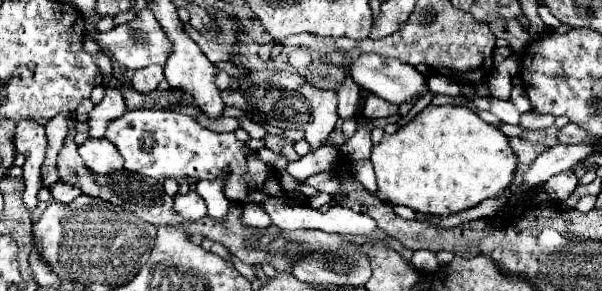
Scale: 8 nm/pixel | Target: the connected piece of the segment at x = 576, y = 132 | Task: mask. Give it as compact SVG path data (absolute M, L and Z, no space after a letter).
M567 123L559 129L557 139L559 143L579 143L581 139L585 139L585 131L581 131L581 127L577 127L575 123Z

